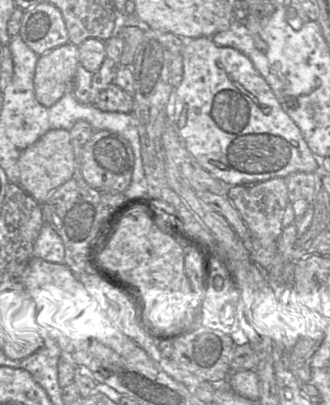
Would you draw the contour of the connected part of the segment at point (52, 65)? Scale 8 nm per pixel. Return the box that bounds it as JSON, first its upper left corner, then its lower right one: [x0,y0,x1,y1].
[34,42,80,107]

